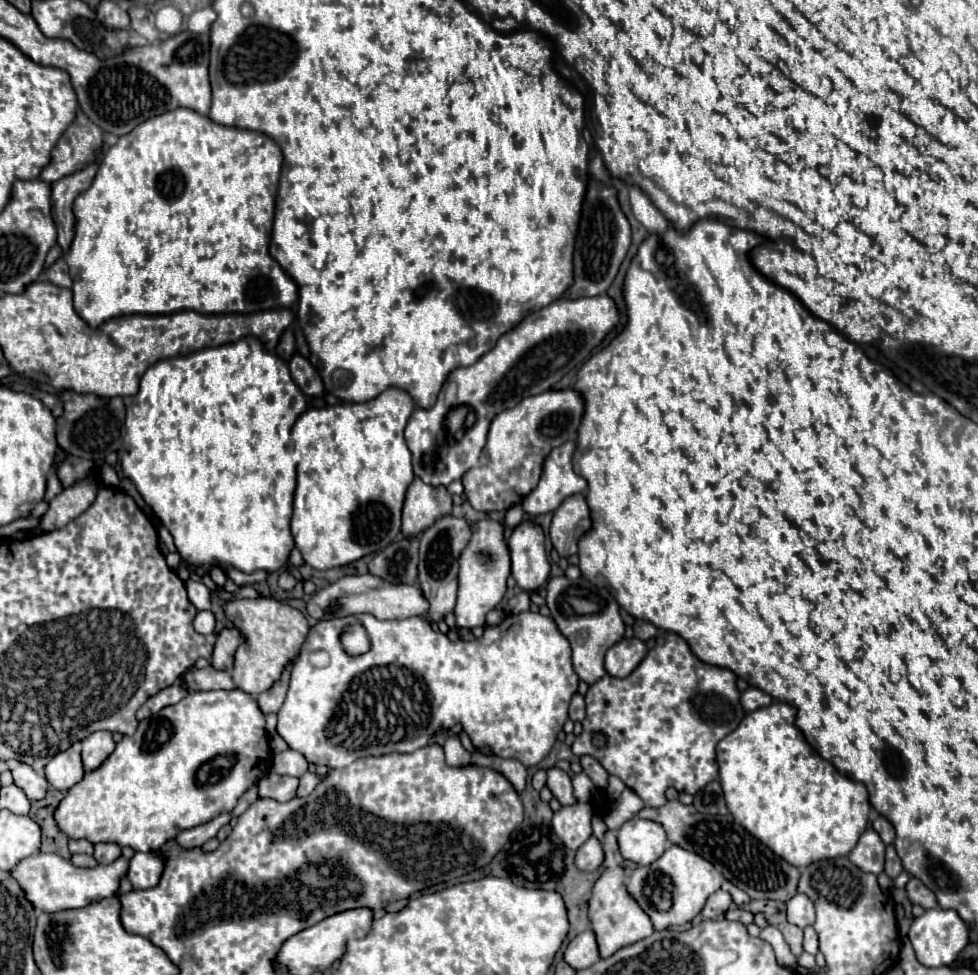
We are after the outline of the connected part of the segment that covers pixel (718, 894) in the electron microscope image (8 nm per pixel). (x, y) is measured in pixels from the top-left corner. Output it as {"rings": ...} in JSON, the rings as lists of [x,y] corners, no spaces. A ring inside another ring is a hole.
{"rings":[[[716,890],[708,898],[708,902],[706,902],[704,910],[702,910],[702,916],[704,918],[718,918],[730,908],[730,904],[732,904],[732,896],[728,892],[724,892],[724,890]]]}

